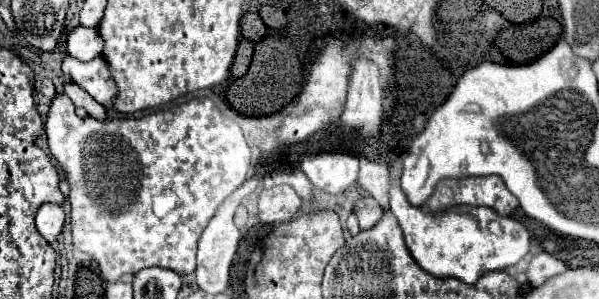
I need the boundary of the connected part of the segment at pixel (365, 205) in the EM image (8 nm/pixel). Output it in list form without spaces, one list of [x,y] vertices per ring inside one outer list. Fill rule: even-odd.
[[[360,198],[356,204],[354,204],[354,212],[358,216],[358,224],[360,224],[360,230],[368,230],[372,226],[376,226],[376,222],[384,216],[384,210],[382,206],[372,198]]]

